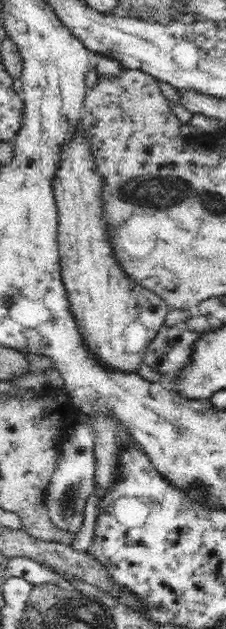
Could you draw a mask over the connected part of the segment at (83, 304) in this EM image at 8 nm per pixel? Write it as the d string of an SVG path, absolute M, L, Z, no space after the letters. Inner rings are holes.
M82 128L63 153L63 163L55 177L59 220L57 244L60 277L68 298L68 309L76 322L76 333L88 359L106 372L124 374L140 371L148 346L164 325L170 307L153 291L128 280L114 260L104 237L100 216L100 176L96 175L88 144L81 139Z

